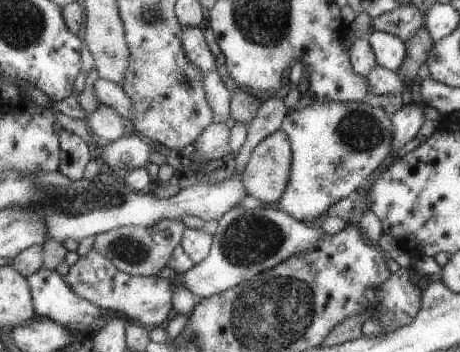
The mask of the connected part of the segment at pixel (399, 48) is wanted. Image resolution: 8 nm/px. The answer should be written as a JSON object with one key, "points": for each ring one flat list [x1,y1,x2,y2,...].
{"points":[[373,31,368,39,378,66,390,71,396,71,397,67,405,59,405,42,398,36,386,32]]}

